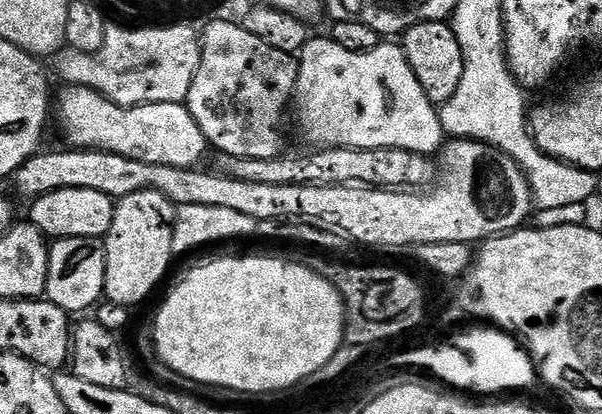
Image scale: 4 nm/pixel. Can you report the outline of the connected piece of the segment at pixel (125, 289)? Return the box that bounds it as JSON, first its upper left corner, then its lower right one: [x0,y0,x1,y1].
[104,190,176,306]

